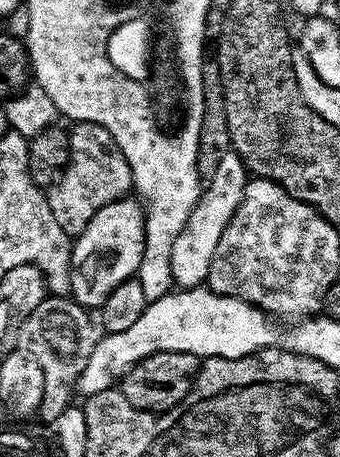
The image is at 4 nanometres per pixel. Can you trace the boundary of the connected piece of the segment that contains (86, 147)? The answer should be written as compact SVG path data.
M79 122L70 129L69 135L69 162L50 189L49 199L53 218L57 218L57 226L61 226L61 230L65 230L68 236L74 238L82 234L85 226L89 226L93 214L97 214L101 206L109 206L115 200L124 199L133 187L125 154L118 149L113 135L109 134L105 127Z

